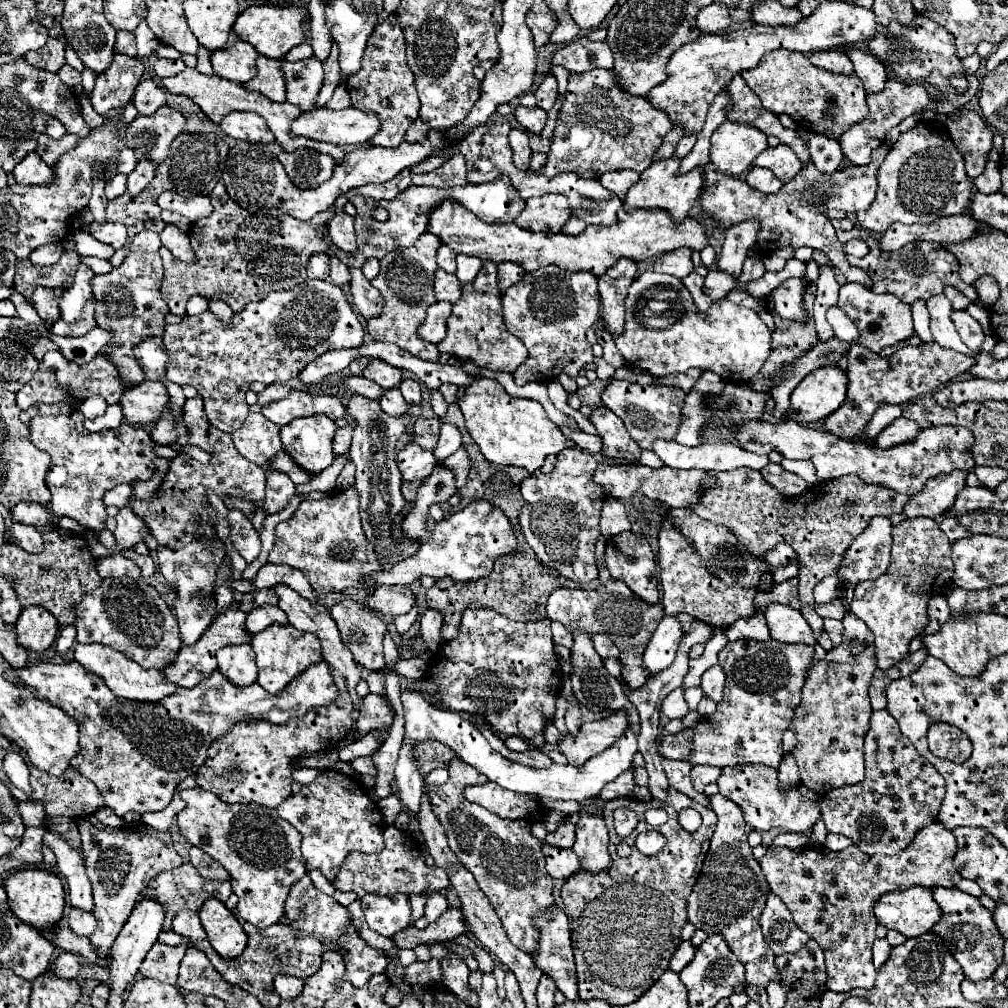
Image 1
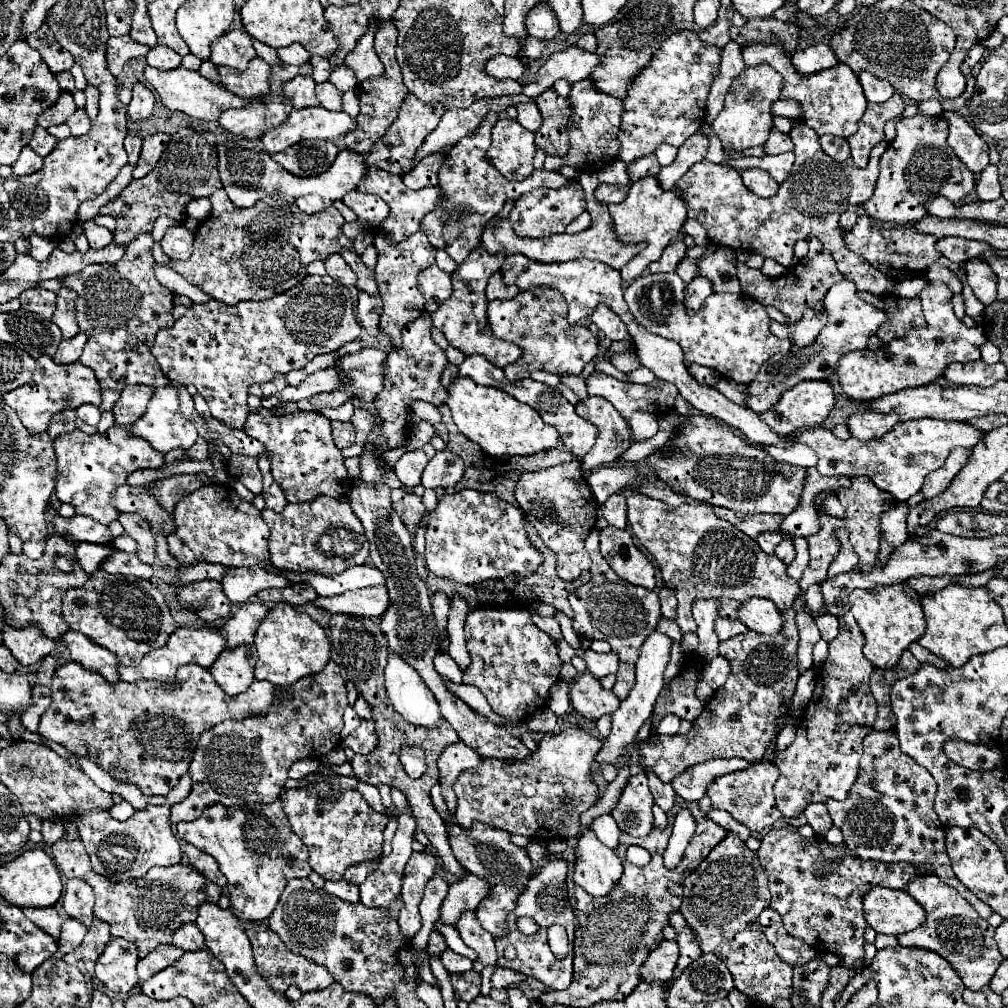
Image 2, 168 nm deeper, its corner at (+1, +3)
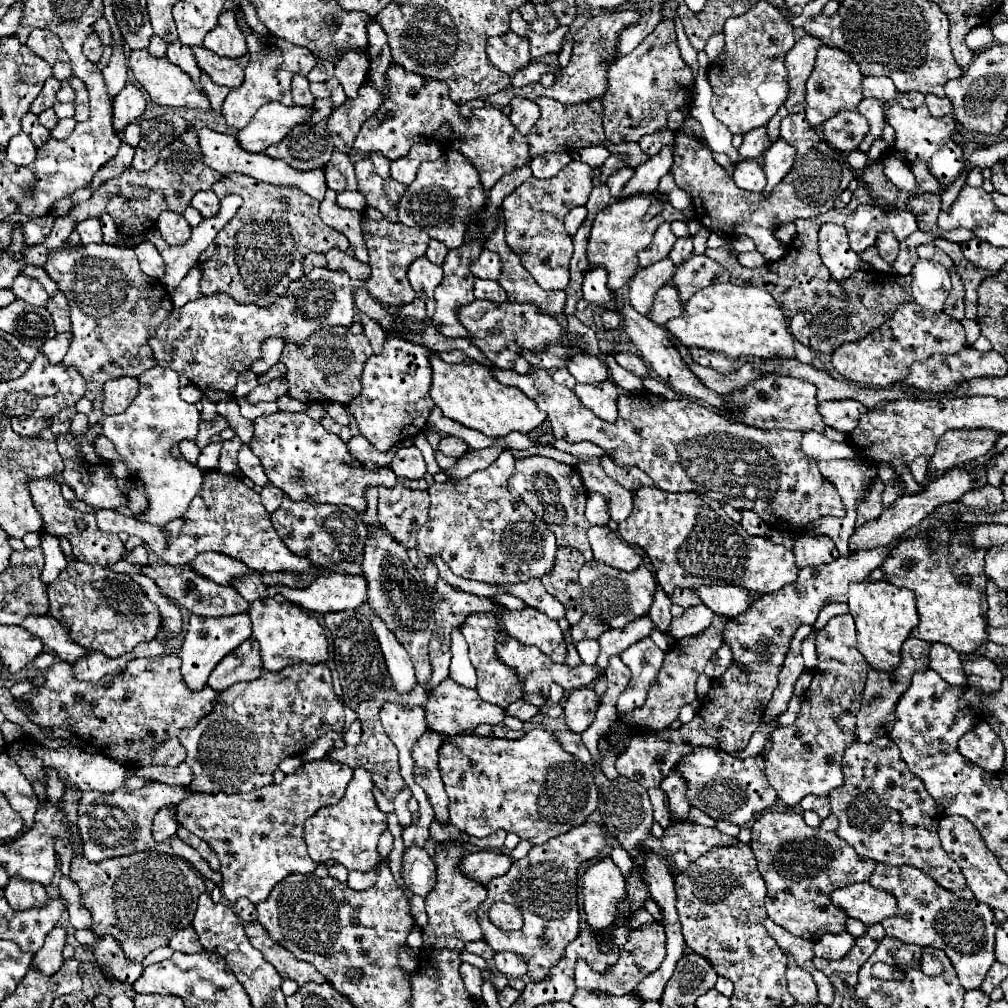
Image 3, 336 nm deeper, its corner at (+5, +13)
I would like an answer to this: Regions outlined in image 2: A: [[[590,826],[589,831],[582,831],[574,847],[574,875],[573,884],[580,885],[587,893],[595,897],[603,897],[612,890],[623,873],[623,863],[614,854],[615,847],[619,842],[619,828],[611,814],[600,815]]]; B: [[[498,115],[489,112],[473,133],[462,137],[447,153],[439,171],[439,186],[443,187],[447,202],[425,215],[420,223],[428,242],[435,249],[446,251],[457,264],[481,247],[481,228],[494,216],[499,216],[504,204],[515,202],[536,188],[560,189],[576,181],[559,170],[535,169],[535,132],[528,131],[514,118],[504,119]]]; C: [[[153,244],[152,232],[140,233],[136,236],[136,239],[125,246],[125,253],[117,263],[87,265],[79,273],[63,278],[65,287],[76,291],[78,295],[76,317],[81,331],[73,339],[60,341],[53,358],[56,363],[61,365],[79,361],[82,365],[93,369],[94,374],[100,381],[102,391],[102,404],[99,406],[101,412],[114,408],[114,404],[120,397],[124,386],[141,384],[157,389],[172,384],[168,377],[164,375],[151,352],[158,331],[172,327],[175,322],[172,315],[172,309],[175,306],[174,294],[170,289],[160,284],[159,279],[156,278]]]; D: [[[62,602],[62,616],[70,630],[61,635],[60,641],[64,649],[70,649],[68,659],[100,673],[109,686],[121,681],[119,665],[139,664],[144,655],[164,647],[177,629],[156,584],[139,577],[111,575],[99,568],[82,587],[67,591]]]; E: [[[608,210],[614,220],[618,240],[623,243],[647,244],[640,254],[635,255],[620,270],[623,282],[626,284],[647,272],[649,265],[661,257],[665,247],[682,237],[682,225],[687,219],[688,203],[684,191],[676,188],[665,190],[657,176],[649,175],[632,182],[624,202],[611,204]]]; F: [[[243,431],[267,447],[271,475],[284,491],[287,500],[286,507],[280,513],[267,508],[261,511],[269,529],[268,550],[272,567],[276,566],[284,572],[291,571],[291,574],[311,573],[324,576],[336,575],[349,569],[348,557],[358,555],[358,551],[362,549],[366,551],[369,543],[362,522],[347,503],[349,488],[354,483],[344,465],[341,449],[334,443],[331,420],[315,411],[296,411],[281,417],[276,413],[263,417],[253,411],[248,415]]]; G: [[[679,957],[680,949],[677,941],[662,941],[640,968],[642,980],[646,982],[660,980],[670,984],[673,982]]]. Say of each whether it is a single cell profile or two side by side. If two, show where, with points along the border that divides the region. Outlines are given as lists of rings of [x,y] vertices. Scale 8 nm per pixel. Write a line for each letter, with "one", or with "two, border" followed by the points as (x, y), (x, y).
A: two, border (590, 830), (602, 843), (612, 849)
B: two, border (499, 118), (491, 128), (487, 160), (511, 180), (519, 180), (535, 169)
C: two, border (81, 330), (87, 337), (87, 340), (78, 357), (79, 360)
D: two, border (70, 630), (78, 630), (93, 642), (111, 650), (117, 657), (119, 664)
E: one
F: two, border (346, 502), (342, 498), (319, 494), (310, 500), (287, 503)
G: one

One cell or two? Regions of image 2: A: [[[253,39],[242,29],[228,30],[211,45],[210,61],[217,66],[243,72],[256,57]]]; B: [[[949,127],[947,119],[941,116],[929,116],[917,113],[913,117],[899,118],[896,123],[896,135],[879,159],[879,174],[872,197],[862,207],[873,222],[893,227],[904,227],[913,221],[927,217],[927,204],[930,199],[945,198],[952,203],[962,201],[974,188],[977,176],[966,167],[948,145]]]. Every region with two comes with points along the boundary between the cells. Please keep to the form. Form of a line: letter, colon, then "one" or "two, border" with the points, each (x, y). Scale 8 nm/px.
A: one
B: one

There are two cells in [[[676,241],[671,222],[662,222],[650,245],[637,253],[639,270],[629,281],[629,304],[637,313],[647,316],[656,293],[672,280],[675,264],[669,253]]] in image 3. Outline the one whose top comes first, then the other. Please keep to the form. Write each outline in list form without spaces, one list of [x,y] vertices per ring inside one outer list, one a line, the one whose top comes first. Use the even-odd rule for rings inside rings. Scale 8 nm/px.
[[[671,222],[658,225],[650,245],[637,253],[639,269],[644,269],[669,256],[670,250],[676,243],[677,237],[672,232]]]
[[[670,256],[639,269],[629,281],[629,304],[637,313],[647,316],[652,300],[663,285],[670,283],[675,272],[674,262]]]

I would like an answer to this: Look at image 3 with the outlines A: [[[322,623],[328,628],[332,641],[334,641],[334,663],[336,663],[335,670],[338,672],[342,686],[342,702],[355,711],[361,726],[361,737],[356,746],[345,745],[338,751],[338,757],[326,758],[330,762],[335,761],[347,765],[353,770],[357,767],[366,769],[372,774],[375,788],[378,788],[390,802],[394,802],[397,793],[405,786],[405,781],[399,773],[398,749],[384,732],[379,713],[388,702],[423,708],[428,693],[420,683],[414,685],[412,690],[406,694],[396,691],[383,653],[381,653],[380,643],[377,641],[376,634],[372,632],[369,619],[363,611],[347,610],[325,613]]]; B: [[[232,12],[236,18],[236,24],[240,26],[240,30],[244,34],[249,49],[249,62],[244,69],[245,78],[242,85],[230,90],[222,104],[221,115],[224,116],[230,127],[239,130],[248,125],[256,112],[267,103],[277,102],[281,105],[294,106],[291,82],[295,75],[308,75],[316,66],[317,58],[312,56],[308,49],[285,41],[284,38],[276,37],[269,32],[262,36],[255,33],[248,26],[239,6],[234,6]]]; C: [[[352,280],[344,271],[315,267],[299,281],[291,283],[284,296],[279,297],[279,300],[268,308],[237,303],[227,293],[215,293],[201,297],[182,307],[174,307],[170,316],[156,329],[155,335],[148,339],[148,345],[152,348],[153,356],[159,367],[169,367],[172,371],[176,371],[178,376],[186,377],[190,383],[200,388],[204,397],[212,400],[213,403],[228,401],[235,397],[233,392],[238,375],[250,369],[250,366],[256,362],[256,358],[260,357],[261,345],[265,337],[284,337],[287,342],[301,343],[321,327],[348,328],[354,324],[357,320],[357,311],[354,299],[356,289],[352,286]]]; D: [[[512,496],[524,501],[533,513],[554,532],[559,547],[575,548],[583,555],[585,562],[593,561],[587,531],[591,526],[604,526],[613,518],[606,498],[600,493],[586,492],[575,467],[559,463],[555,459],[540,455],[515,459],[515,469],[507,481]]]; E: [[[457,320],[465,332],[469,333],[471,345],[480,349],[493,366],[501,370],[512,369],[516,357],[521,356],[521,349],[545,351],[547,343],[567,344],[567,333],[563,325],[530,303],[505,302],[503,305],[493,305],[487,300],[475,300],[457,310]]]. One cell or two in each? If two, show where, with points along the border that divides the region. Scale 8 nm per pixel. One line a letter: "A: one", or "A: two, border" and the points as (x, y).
A: one
B: one
C: one
D: two, border (588, 493), (584, 506), (584, 516), (591, 525)
E: one

